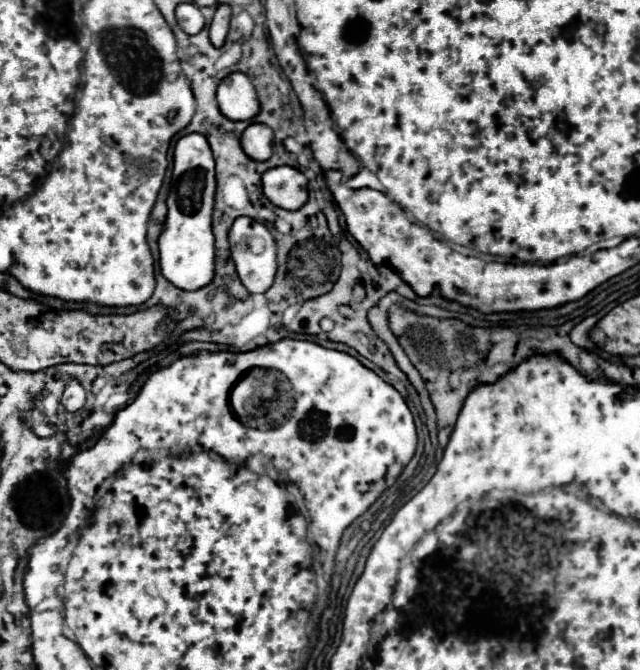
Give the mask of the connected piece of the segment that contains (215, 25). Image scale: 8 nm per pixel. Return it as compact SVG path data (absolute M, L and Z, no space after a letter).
M219 5L217 13L209 25L209 37L215 47L223 47L227 33L229 33L229 21L231 21L231 7L229 5Z

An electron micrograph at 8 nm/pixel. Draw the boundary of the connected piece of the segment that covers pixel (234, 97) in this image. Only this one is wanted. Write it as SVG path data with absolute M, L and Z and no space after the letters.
M231 73L219 83L217 103L221 113L231 121L253 119L261 111L255 87L245 73Z

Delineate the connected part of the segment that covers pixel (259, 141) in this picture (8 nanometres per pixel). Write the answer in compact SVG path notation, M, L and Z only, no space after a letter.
M251 123L241 137L243 151L255 161L267 161L273 153L273 131L263 123Z

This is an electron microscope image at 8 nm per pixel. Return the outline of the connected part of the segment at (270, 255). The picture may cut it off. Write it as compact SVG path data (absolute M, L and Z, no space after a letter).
M237 217L231 231L229 231L229 243L231 243L231 257L237 267L237 275L245 289L249 293L265 293L275 279L277 271L277 243L269 229L249 217Z

